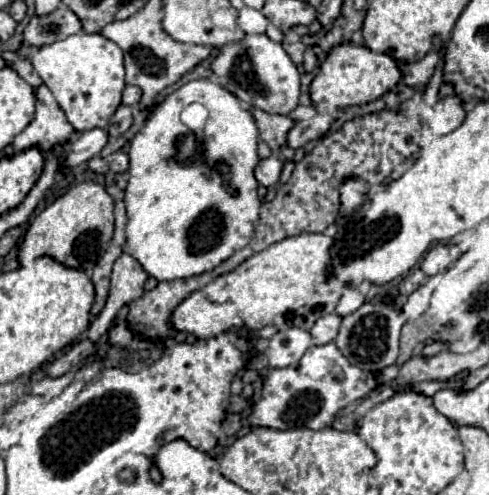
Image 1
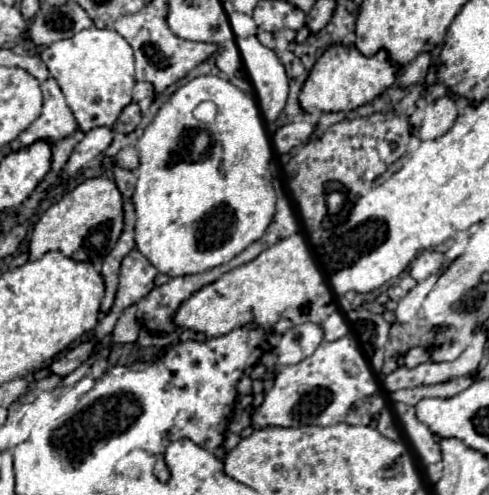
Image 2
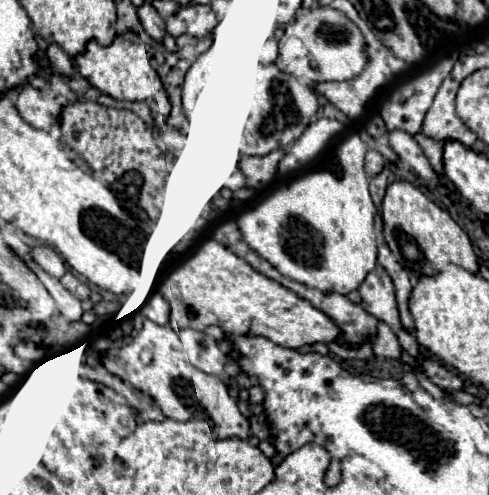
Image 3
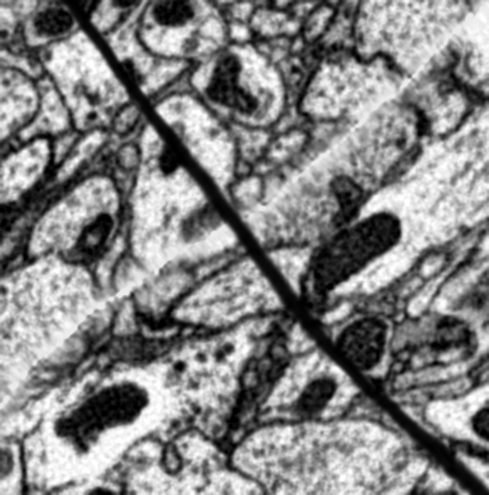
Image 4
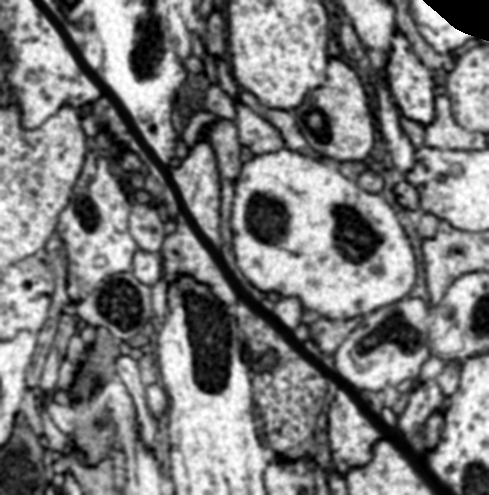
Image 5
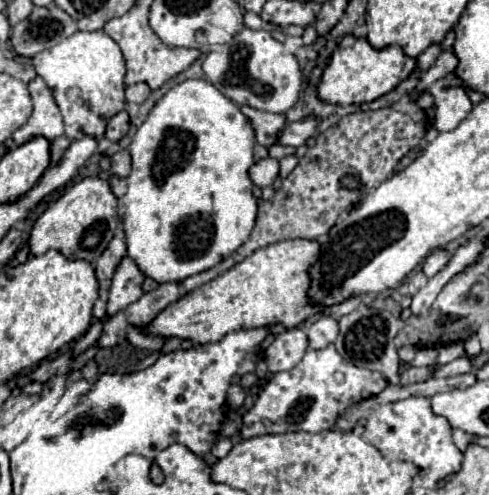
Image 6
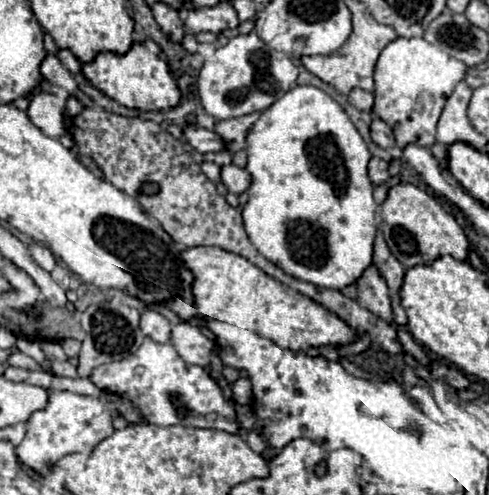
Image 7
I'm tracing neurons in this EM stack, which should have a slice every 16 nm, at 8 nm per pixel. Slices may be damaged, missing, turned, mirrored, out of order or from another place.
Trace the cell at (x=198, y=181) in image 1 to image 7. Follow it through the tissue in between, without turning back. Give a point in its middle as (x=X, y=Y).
(x=310, y=212)

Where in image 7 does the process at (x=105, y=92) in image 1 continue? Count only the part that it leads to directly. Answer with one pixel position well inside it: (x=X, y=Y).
(x=414, y=80)

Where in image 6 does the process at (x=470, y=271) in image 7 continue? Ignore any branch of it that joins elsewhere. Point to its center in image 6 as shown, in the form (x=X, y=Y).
(x=33, y=311)

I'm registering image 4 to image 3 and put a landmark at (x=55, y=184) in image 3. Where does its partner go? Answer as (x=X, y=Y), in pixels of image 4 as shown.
(x=419, y=195)

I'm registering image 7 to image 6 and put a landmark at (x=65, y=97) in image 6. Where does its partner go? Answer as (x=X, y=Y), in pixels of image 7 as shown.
(x=434, y=104)

